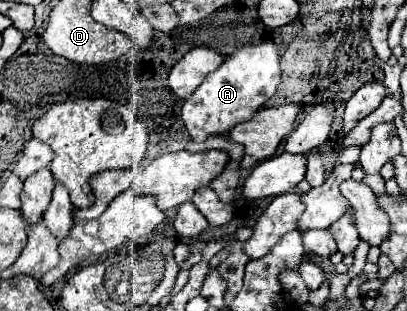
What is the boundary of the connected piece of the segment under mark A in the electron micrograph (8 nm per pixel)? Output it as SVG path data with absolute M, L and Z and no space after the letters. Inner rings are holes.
M261 41L257 45L245 45L235 53L227 55L217 71L209 73L205 81L185 99L181 107L181 119L195 141L203 141L205 137L219 133L227 135L237 123L247 121L253 113L273 97L277 85L281 81L279 67L279 51L273 41Z

